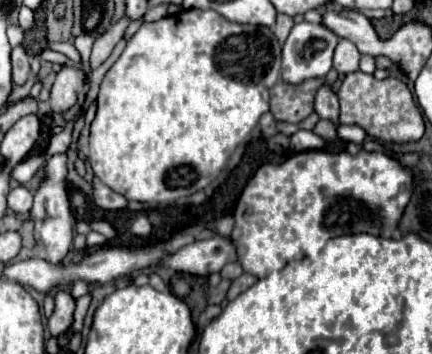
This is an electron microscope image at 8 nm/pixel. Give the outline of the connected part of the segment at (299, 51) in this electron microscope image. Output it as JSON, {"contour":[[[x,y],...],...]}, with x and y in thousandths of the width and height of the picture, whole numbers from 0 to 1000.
{"contour":[[[706,56],[683,68],[664,119],[655,124],[655,209],[650,209],[650,220],[669,237],[692,237],[711,220],[752,215],[771,186],[771,147],[780,136],[780,124],[785,124],[785,102],[748,68],[720,68]]]}

